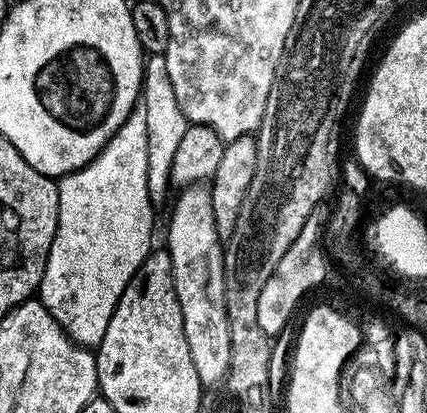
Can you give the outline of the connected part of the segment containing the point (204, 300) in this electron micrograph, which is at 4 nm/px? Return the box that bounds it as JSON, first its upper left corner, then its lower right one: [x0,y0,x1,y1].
[164,183,232,386]

